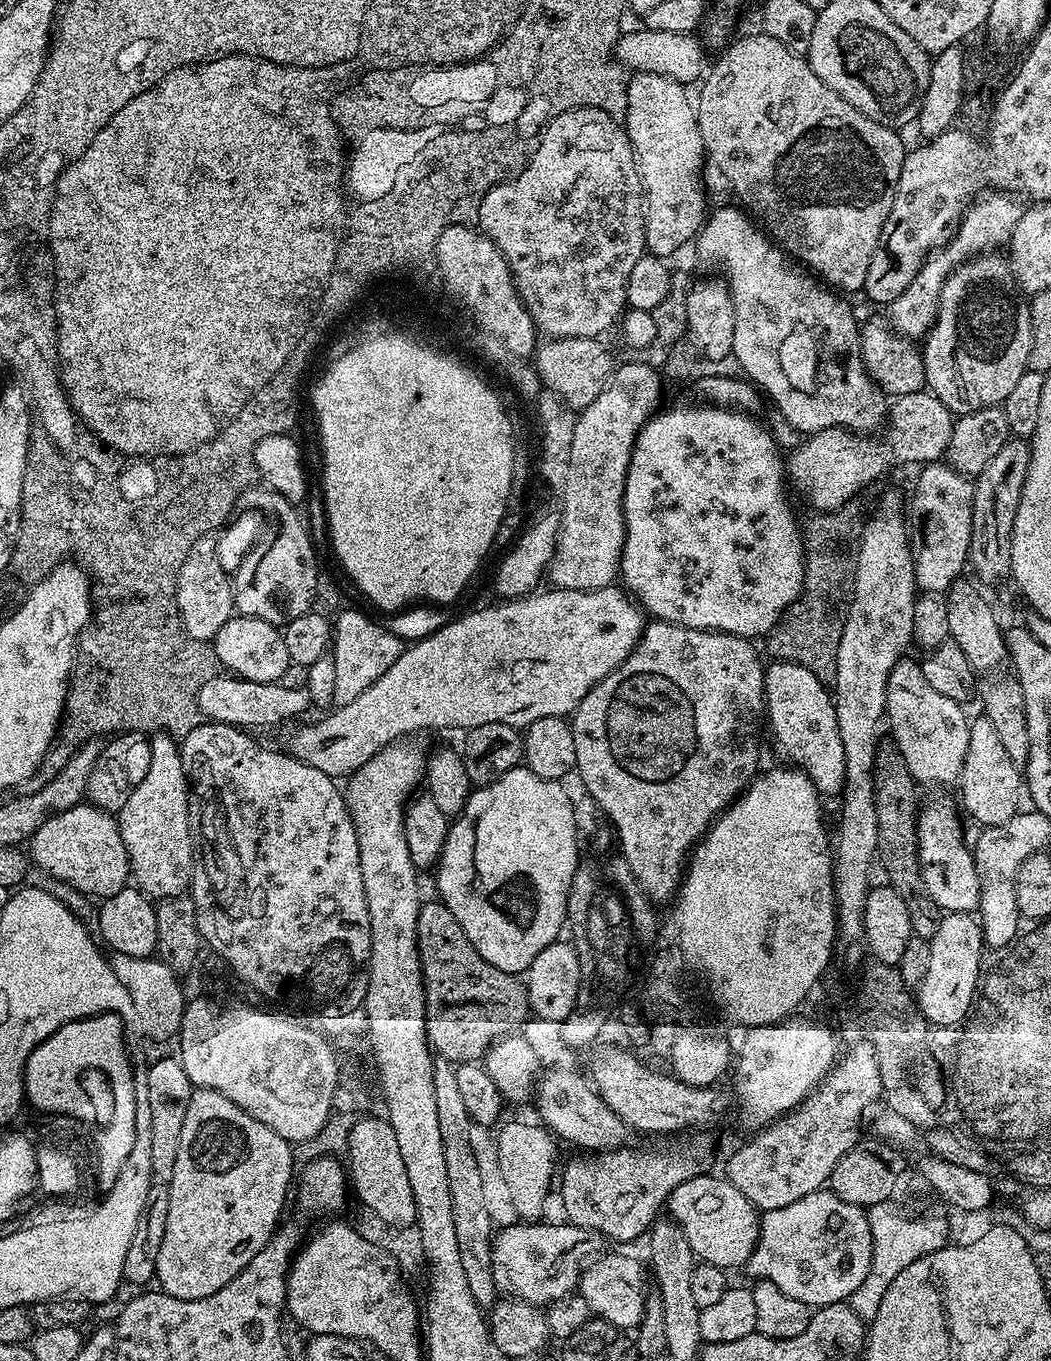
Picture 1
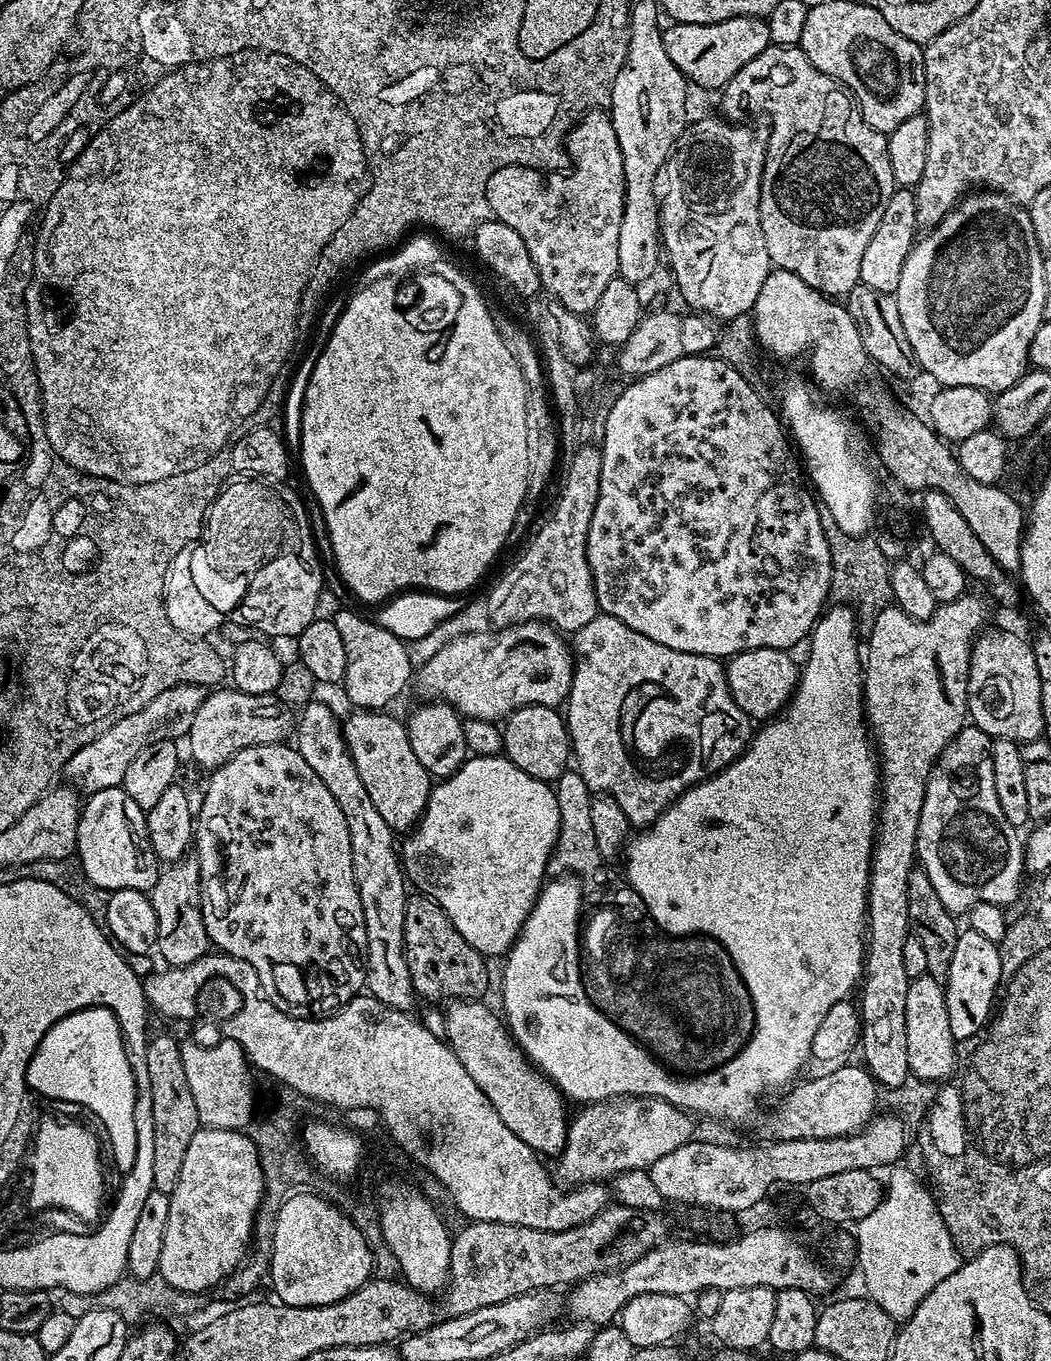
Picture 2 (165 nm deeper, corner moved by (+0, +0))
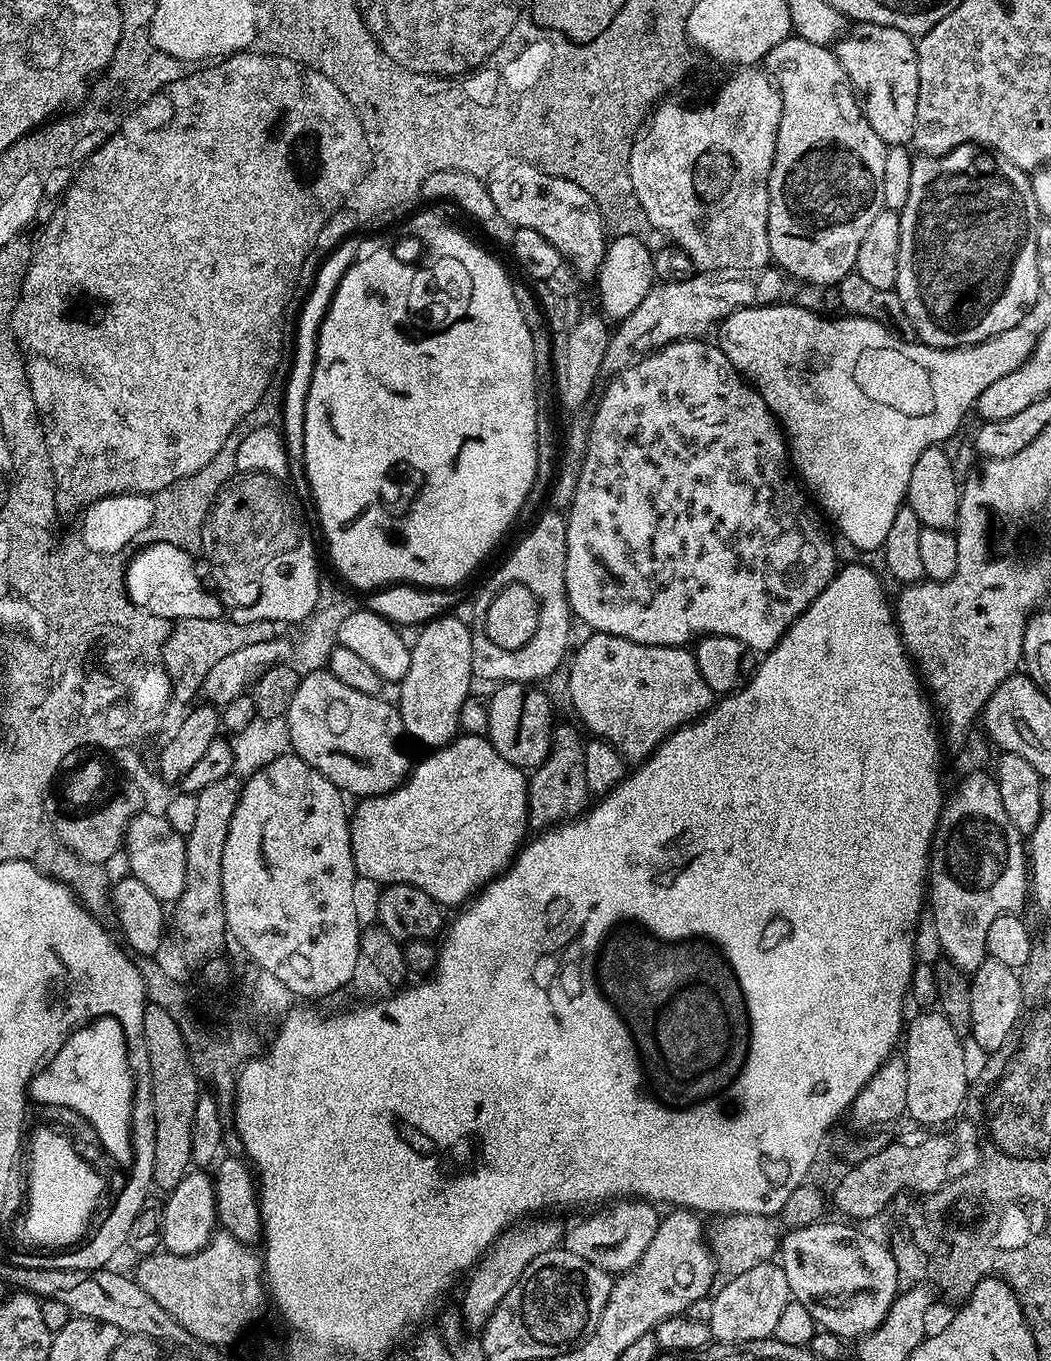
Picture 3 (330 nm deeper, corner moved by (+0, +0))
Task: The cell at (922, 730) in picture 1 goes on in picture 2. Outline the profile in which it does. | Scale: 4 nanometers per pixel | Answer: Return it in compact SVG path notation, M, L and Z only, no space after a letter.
M965 726L959 736L955 736L946 746L946 750L936 760L936 766L932 769L932 776L926 786L926 798L922 802L922 818L918 822L918 838L916 839L916 854L919 867L934 885L934 892L942 901L942 906L950 910L952 915L960 918L972 911L974 906L982 902L990 902L1001 906L1009 906L1020 896L1020 878L1026 874L1024 866L1024 840L1021 833L1009 822L1006 814L1002 814L1002 802L998 802L998 790L994 790L994 762L992 761L993 737L987 736L981 728Z

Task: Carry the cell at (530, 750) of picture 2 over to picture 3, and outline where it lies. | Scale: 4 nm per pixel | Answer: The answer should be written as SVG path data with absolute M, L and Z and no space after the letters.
M501 683L492 700L487 701L490 722L486 738L494 746L497 757L525 770L535 770L546 759L552 745L552 704L547 694L536 688L527 683Z

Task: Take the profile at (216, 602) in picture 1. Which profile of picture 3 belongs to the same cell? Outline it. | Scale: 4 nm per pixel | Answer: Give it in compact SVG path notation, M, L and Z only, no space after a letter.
M150 544L135 553L124 570L124 588L128 599L143 612L161 616L170 622L214 620L221 615L220 600L204 589L192 556L180 544Z

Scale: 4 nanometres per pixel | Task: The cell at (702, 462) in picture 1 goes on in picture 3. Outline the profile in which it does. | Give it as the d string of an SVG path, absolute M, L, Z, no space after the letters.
M704 338L676 340L644 356L637 364L615 373L609 379L612 381L605 386L596 404L596 413L590 416L588 449L582 462L582 474L578 478L578 490L574 490L574 502L566 509L568 529L564 577L568 605L572 608L573 617L579 623L581 620L589 624L592 632L614 634L635 644L675 648L691 645L694 638L702 636L725 636L738 638L738 642L745 644L753 653L767 654L836 575L836 548L824 529L825 521L821 513L790 471L786 437L776 417L759 392L732 365L730 358L726 358L715 343L708 342Z

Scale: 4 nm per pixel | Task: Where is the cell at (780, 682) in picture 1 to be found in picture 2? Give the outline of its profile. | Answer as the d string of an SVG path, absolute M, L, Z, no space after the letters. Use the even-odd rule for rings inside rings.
M782 648L746 650L727 661L728 689L740 709L756 722L767 722L779 717L796 693L798 664ZM796 668L796 669L795 669ZM792 671L794 671L792 673Z

